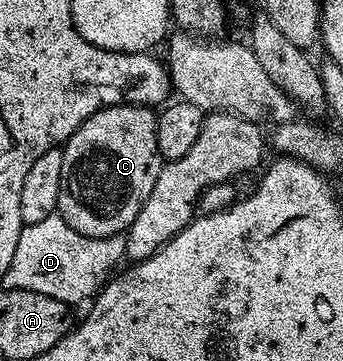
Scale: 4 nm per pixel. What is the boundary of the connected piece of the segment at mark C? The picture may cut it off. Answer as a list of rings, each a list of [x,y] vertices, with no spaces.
[[[114,105],[105,107],[73,135],[63,142],[61,148],[61,191],[59,192],[58,216],[73,227],[73,231],[81,231],[81,235],[90,237],[118,237],[126,234],[127,229],[137,219],[137,211],[149,199],[149,191],[153,191],[153,183],[157,183],[157,175],[165,164],[163,156],[157,147],[157,123],[159,122],[156,110],[145,105]]]

